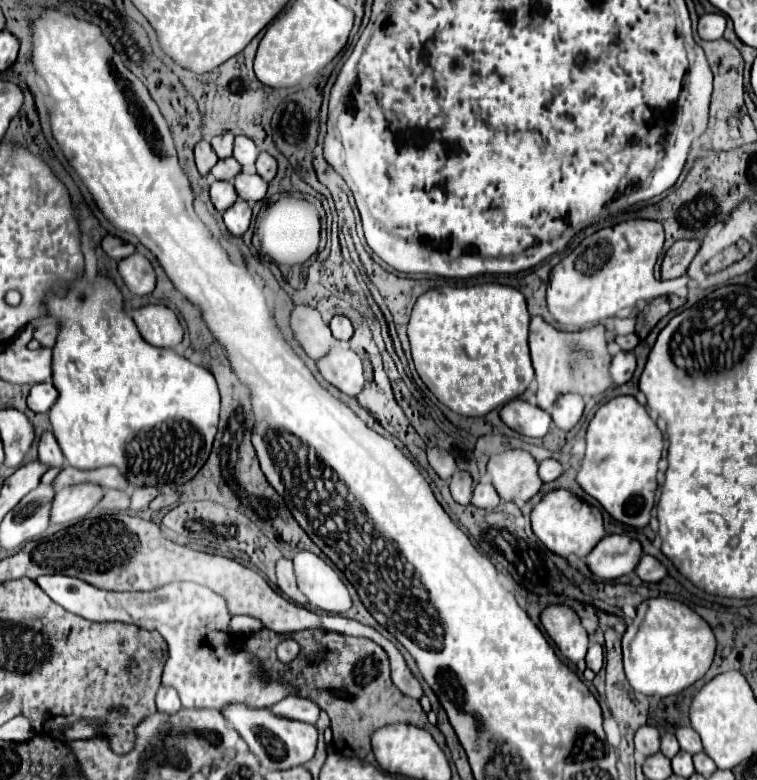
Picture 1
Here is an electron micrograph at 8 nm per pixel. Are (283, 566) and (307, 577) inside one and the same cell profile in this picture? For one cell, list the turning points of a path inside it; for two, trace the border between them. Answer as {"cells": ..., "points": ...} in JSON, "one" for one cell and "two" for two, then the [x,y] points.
{"cells":"two","points":[[293,559],[298,588],[300,588],[300,590],[304,593],[304,596],[306,596],[306,598],[309,600],[308,606]]}

